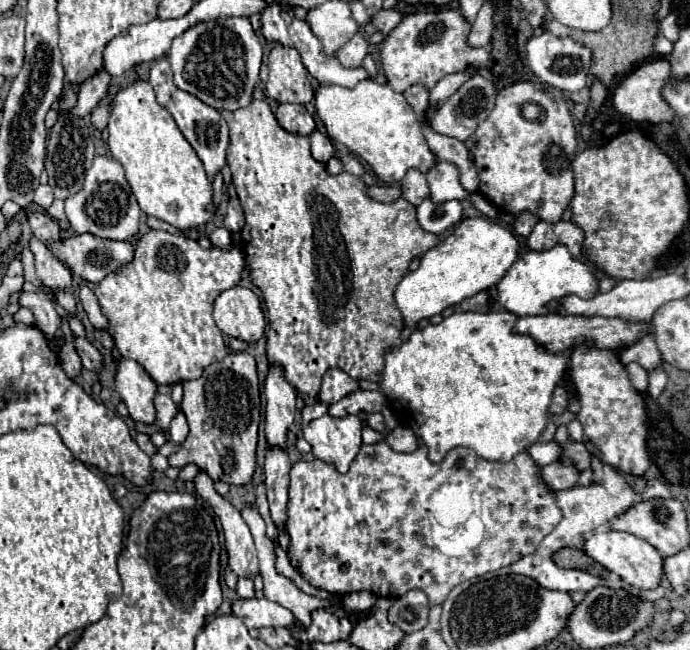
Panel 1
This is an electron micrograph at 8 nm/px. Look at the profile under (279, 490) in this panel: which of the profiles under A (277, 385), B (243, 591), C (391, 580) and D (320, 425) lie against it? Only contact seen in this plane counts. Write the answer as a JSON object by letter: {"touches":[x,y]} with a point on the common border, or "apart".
{"A":{"touches":[277,446]},"B":"apart","C":{"touches":[285,510]},"D":"apart"}

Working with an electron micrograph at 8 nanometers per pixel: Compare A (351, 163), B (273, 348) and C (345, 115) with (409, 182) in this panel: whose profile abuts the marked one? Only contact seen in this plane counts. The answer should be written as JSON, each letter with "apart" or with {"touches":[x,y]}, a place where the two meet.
{"A":"apart","B":{"touches":[408,201]},"C":{"touches":[408,170]}}

